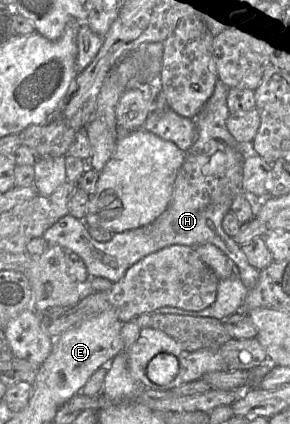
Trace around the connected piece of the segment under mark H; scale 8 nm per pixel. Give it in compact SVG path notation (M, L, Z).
M217 80L213 94L196 116L196 138L184 153L183 164L174 182L170 205L156 220L136 229L113 233L109 241L99 242L90 235L89 228L83 220L68 214L47 229L42 237L49 245L59 245L67 251L77 253L86 265L89 278L103 277L113 283L120 280L133 264L167 246L181 244L196 247L201 244L213 244L234 263L236 274L243 283L249 289L252 288L259 278L260 271L248 262L242 246L237 244L233 237L228 236L222 228L223 217L230 211L233 199L239 193L244 193L242 186L243 163L247 158L257 155L252 142L237 142L227 130L228 90L220 80Z

